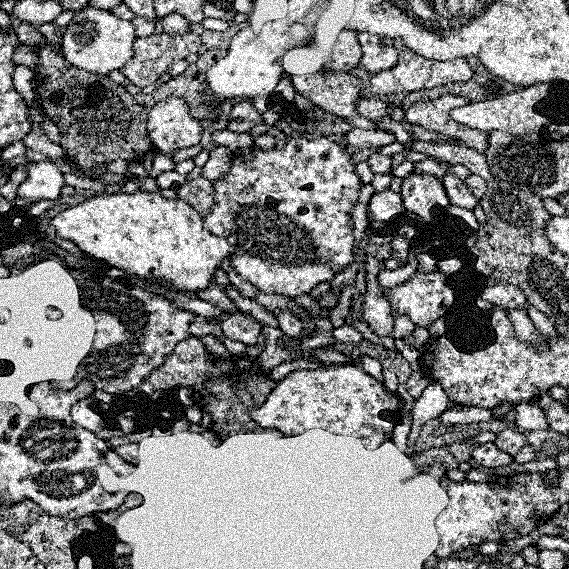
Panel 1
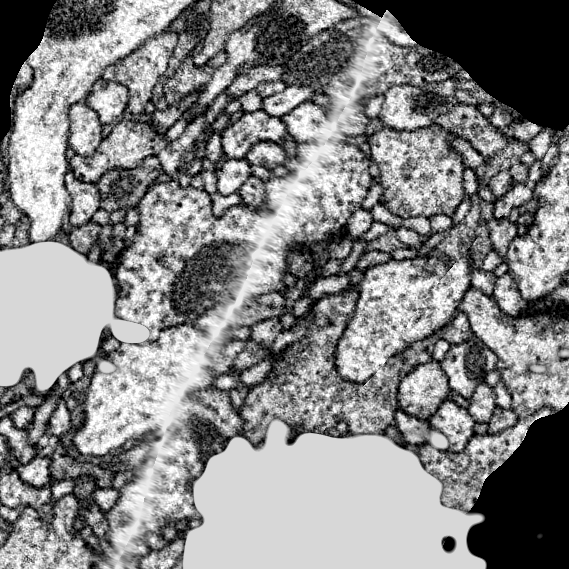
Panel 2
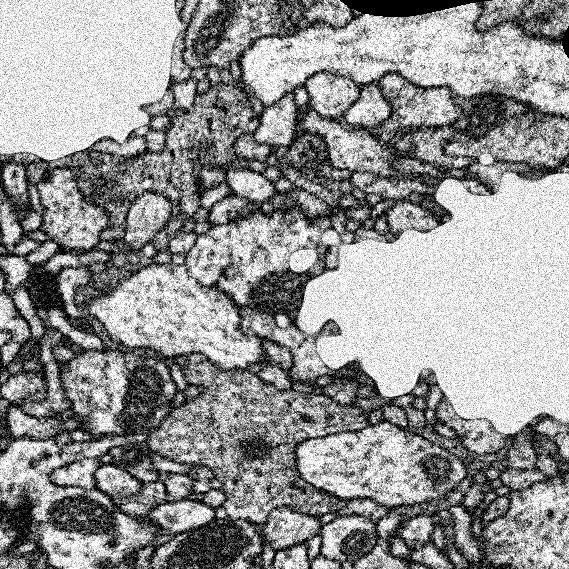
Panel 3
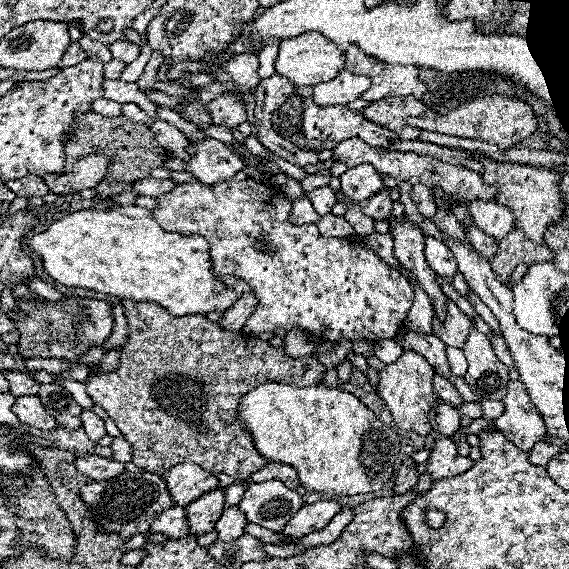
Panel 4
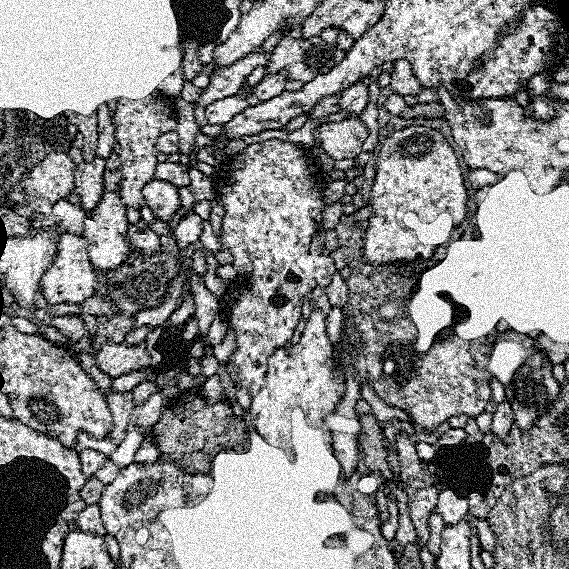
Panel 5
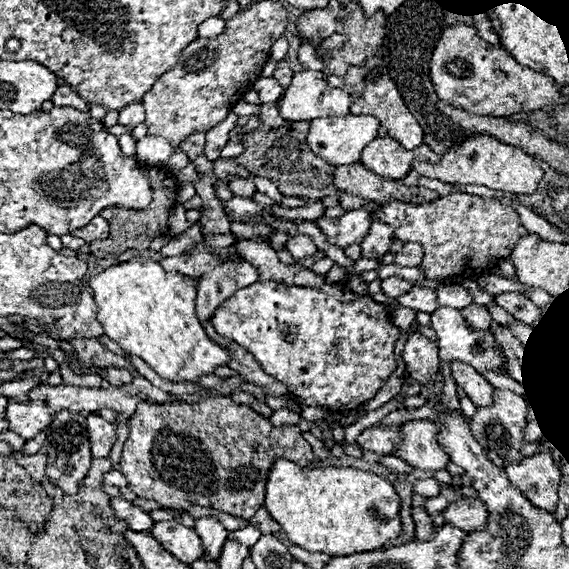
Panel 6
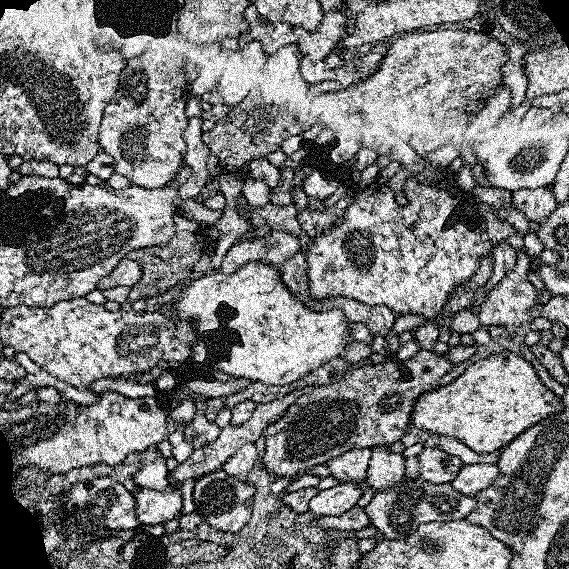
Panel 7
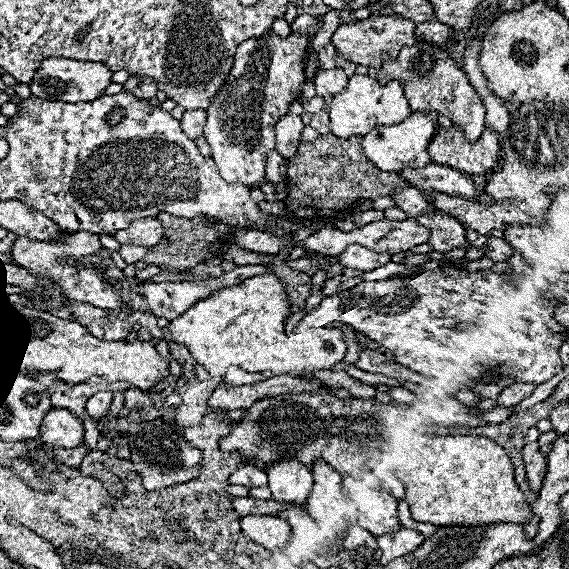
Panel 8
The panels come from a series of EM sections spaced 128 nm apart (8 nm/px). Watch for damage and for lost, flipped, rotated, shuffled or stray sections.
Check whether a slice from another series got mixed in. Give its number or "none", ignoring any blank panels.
none

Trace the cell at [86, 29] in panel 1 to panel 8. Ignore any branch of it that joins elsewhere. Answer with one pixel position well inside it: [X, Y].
[60, 79]

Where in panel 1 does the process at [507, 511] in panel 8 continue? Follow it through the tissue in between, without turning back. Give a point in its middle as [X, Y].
[341, 408]

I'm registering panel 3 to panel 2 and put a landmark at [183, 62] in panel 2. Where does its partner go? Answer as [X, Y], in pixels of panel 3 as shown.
[440, 135]

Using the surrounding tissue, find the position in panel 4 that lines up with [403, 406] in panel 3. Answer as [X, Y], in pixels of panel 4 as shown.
[348, 361]

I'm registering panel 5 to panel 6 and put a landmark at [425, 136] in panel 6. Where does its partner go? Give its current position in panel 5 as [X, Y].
[59, 152]

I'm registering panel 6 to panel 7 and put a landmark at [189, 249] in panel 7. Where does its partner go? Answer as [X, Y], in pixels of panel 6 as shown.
[151, 235]

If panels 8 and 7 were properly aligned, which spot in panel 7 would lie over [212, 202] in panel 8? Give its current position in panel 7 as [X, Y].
[164, 226]

